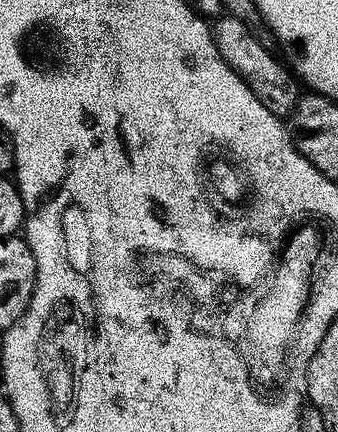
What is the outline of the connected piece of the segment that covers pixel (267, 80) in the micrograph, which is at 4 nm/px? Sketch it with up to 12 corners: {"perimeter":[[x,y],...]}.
{"perimeter":[[247,23],[213,25],[219,55],[255,99],[292,118],[303,89]]}

